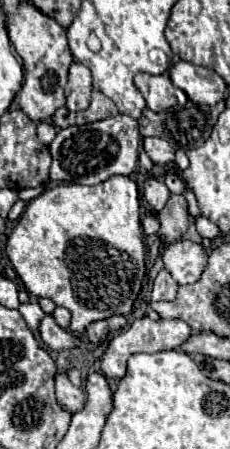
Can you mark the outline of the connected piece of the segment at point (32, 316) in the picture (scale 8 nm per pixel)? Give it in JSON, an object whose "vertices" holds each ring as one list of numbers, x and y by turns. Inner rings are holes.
{"vertices":[[28,302,28,304,22,304,20,308,20,314,24,316,24,320,26,320,26,324,28,324,28,328,38,336,38,328,40,328,40,320,44,318,44,312,42,312,42,308,36,304,36,302]]}

